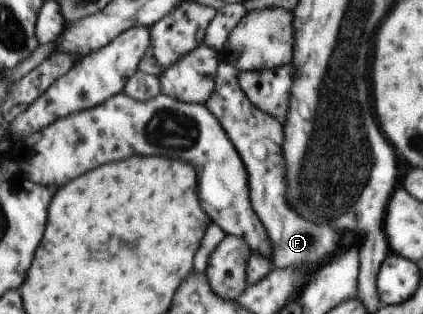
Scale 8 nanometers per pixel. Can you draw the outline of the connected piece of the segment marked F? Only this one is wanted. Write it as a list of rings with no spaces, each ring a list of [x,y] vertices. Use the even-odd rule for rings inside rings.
[[[221,60],[216,73],[215,91],[206,101],[207,107],[239,151],[249,175],[250,202],[256,216],[263,222],[272,239],[273,268],[298,268],[301,264],[310,271],[325,263],[337,251],[339,235],[332,227],[317,225],[295,213],[285,201],[285,163],[283,163],[283,123],[271,114],[259,111],[238,82],[239,68]]]

